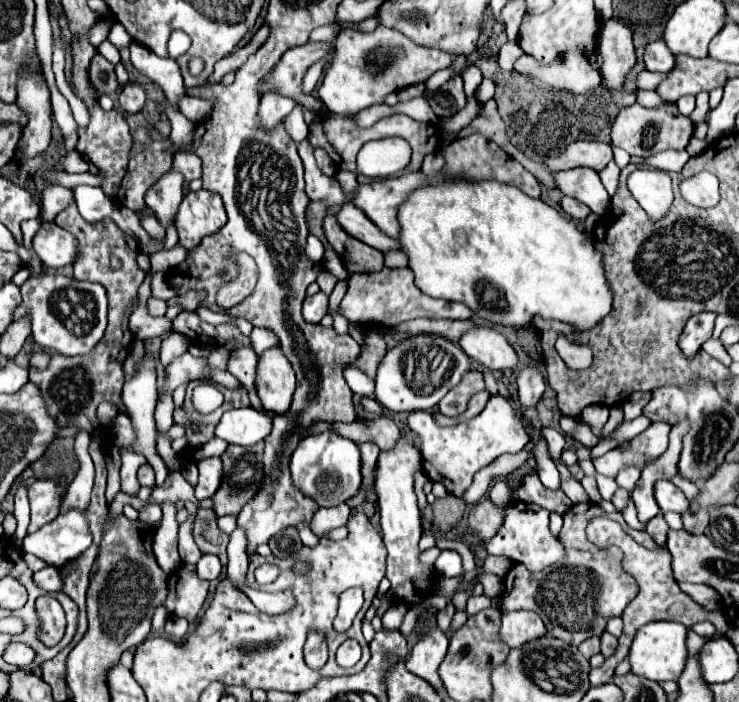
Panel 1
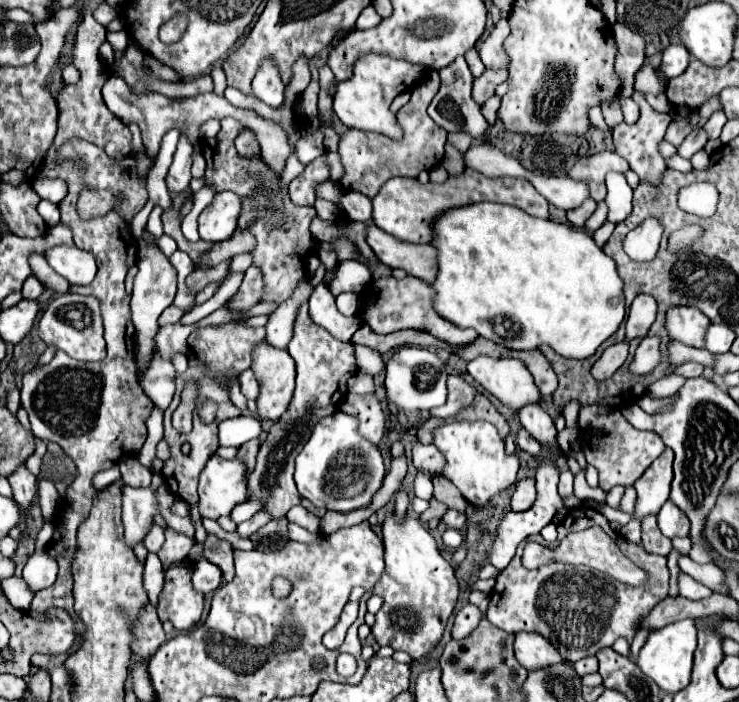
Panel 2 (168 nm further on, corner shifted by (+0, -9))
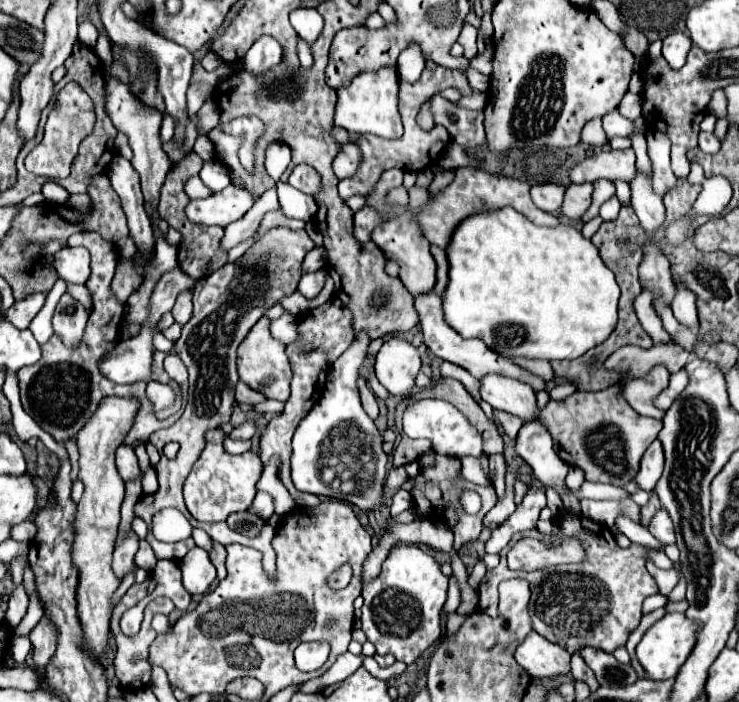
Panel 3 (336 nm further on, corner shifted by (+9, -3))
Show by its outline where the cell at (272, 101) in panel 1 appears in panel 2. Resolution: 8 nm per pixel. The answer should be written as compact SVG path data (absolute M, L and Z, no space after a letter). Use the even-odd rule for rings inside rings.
M271 58L261 60L259 70L257 70L251 86L253 86L255 98L259 98L261 102L265 102L273 108L279 108L283 104L285 84L279 76L279 68L275 66L275 62Z

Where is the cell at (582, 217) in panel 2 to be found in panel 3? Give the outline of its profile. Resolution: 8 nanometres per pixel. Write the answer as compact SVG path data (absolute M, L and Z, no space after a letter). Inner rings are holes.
M570 184L564 196L562 204L562 214L578 220L590 206L590 196L592 196L592 184Z

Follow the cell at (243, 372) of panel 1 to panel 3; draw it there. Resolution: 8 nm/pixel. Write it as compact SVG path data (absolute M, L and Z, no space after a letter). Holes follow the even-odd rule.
M238 382L236 384L236 400L244 402L244 404L256 404L256 402L262 402L266 398L260 392L256 392L250 386L246 386L244 382Z

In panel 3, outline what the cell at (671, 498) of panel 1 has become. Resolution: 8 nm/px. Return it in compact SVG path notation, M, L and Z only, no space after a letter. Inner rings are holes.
M662 508L654 514L648 530L650 530L652 536L658 538L662 544L672 544L672 542L674 542L674 526L672 526L672 520L668 518L668 512L662 510Z

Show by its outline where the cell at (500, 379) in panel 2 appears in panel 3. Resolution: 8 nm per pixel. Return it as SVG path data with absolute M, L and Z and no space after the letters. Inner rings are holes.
M486 374L480 380L480 396L494 408L520 416L522 420L536 418L536 392L526 382L516 378Z

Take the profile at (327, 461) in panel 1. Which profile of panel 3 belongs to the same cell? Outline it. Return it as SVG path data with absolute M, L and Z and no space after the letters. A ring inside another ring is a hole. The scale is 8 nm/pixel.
M358 334L354 344L332 364L328 372L328 382L324 394L316 406L300 420L296 434L292 438L292 482L300 492L314 496L326 496L342 502L350 502L360 510L382 508L382 488L386 480L386 454L382 450L382 436L374 422L362 410L356 378L358 368L364 360L370 338ZM320 460L328 460L328 464ZM336 460L336 462L332 462ZM332 470L334 478L326 478L324 472ZM350 486L350 492L346 488Z

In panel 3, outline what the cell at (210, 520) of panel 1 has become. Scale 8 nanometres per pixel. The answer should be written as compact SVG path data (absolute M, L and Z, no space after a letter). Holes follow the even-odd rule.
M214 542L214 544L212 544L212 550L210 550L208 554L210 554L212 564L214 564L214 566L216 566L216 570L218 570L218 578L220 578L220 580L222 580L222 578L226 578L226 568L224 568L226 550L224 550L224 546L222 546L222 544L218 544L218 542Z

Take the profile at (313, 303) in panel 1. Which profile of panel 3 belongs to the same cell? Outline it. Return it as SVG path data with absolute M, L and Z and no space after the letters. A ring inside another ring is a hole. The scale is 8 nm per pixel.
M316 270L312 274L304 274L298 284L298 292L306 298L316 298L324 286L324 270Z

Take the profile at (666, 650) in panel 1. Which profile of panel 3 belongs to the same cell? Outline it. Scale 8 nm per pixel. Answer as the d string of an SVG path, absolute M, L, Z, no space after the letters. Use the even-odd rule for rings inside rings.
M668 612L664 618L654 622L646 634L642 636L640 644L636 646L636 658L646 670L646 676L652 680L668 680L674 678L680 670L680 666L686 662L688 654L692 652L692 646L696 644L696 626L692 620L688 620L680 612Z

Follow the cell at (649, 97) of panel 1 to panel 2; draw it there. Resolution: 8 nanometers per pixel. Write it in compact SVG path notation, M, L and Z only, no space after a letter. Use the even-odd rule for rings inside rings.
M631 98L621 100L621 110L623 110L623 116L625 116L627 124L635 124L639 120L639 106Z

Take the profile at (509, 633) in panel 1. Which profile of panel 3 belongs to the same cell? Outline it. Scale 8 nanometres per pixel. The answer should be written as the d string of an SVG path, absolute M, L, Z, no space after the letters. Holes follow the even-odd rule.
M536 632L524 638L524 642L516 648L514 658L532 678L554 678L570 672L570 654Z

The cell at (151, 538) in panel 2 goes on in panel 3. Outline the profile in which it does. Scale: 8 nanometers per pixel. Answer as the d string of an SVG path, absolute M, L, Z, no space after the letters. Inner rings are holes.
M140 540L140 548L138 548L138 552L136 552L136 566L138 568L144 568L144 570L148 570L148 572L152 572L152 566L156 566L156 556L154 556L154 552L152 552L152 548L150 548L150 544L146 542L146 540Z

